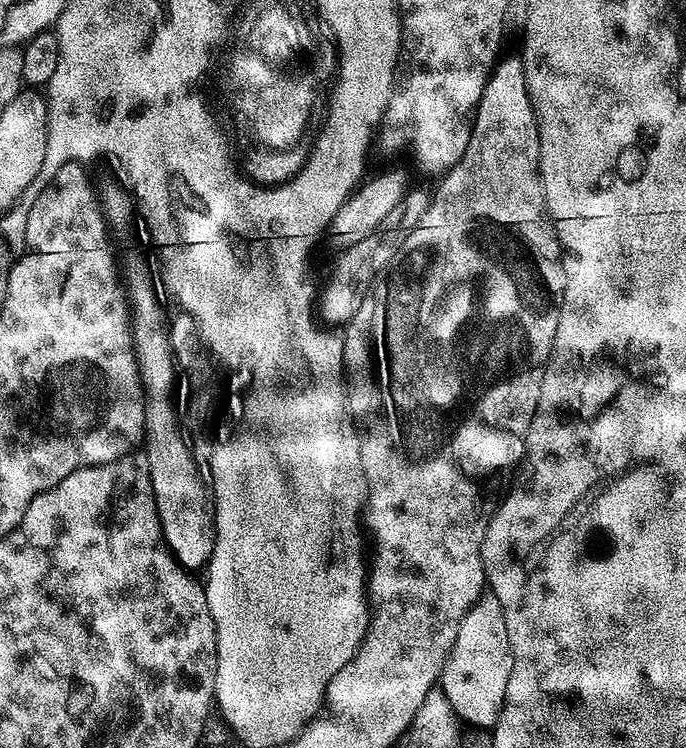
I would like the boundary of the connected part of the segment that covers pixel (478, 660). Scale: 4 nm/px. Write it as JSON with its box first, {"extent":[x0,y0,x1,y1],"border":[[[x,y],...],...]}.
{"extent":[438,594,512,730],"border":[[[485,594],[478,598],[478,602],[474,602],[474,606],[470,606],[466,618],[462,618],[462,626],[458,626],[458,638],[454,638],[454,646],[444,663],[438,687],[460,721],[468,726],[473,724],[476,728],[491,730],[496,727],[496,719],[499,718],[504,705],[506,682],[510,682],[511,665],[512,651],[510,638],[506,634],[506,618],[502,618],[502,606],[498,598]]]}

